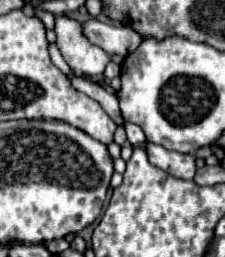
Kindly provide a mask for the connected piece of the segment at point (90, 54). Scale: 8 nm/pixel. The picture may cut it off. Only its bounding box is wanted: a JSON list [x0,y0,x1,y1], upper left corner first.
[56,16,110,78]

